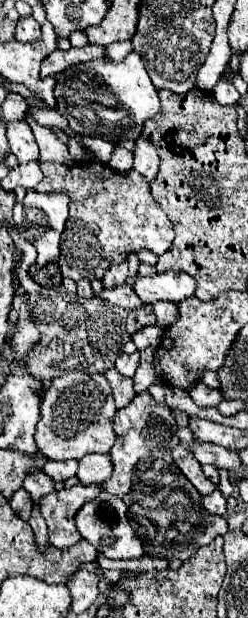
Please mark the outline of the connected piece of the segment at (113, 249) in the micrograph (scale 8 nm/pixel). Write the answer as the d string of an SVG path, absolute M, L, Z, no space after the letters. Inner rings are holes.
M40 163L44 179L40 185L36 185L38 192L62 192L70 195L70 219L66 223L62 243L60 243L60 271L62 277L68 277L72 281L80 279L102 279L112 263L120 263L124 255L140 253L142 249L152 251L154 255L162 255L170 249L174 241L172 223L166 217L166 213L158 207L158 203L150 195L150 185L142 175L138 175L134 169L128 169L124 173L114 171L110 165L102 163L76 163L76 165L62 165L62 163ZM62 249L74 249L74 253L62 253Z

